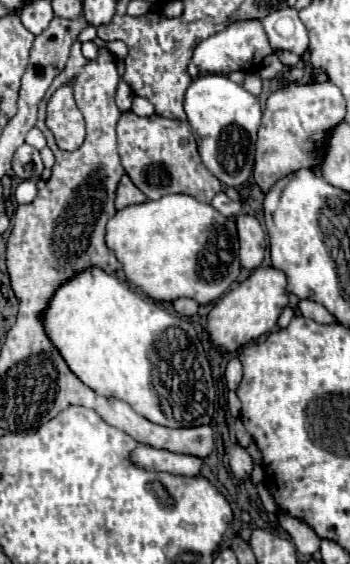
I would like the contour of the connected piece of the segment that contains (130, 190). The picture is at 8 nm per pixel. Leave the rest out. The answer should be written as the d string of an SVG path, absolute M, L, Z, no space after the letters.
M122 176L118 190L116 190L116 210L122 210L122 208L132 206L132 204L142 204L146 200L148 198L132 184L132 180L128 176Z

